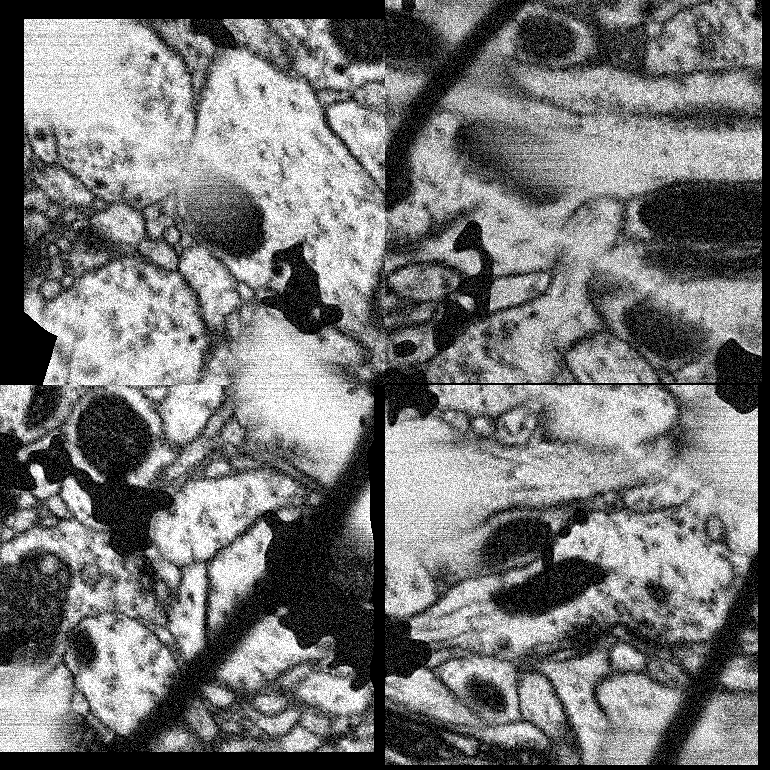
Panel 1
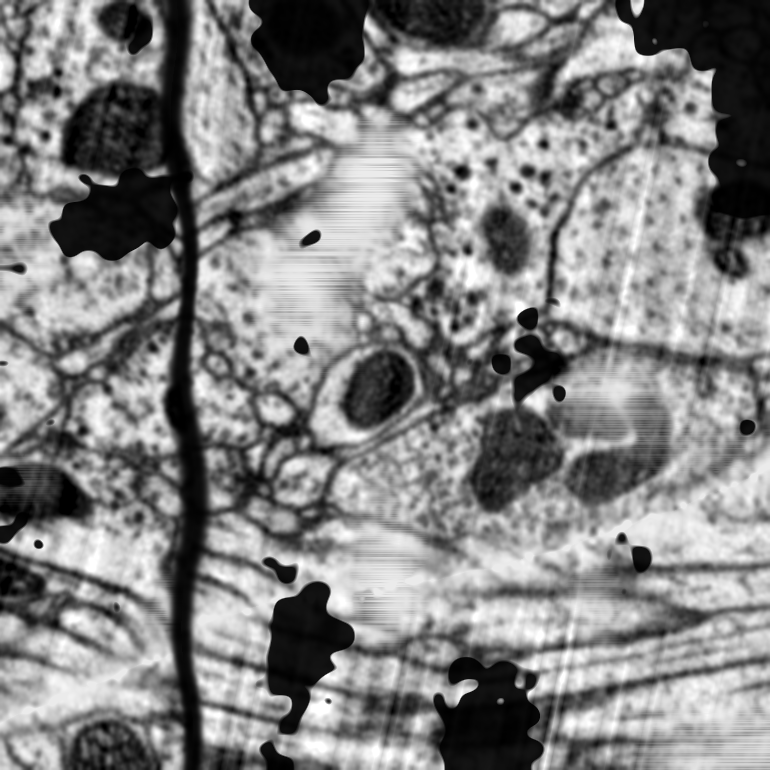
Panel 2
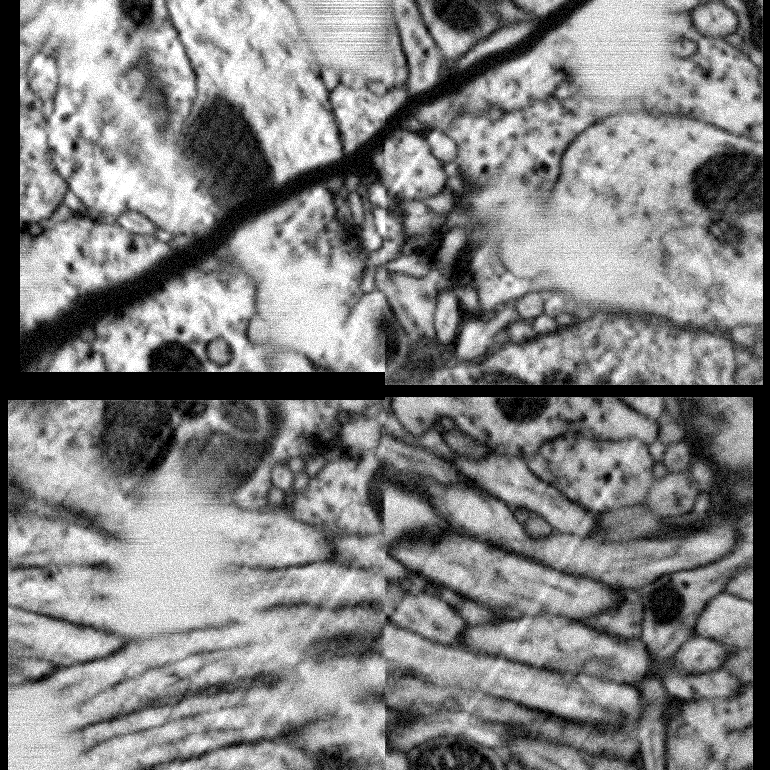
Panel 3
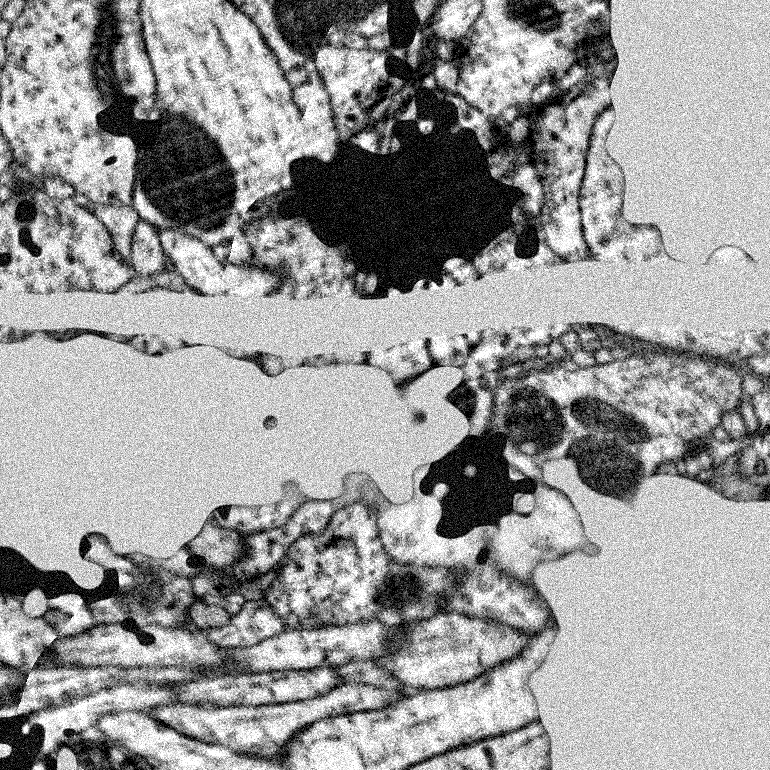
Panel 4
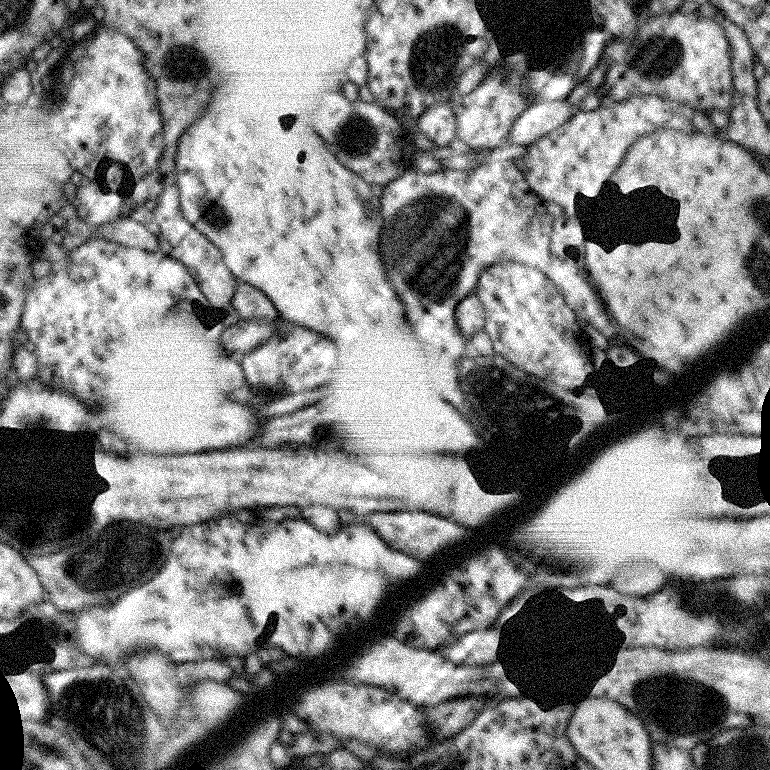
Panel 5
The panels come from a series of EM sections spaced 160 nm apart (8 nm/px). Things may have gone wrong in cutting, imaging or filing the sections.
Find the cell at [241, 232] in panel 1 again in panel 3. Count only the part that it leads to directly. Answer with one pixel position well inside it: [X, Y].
[263, 129]

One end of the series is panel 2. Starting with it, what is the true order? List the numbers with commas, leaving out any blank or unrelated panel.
2, 3, 4, 1, 5

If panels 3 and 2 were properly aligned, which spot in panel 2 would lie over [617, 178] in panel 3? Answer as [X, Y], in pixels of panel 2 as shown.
[629, 210]

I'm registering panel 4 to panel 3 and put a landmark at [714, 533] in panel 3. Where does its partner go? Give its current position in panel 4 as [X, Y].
[366, 543]

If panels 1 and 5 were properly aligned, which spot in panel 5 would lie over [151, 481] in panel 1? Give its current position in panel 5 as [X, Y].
[543, 115]

